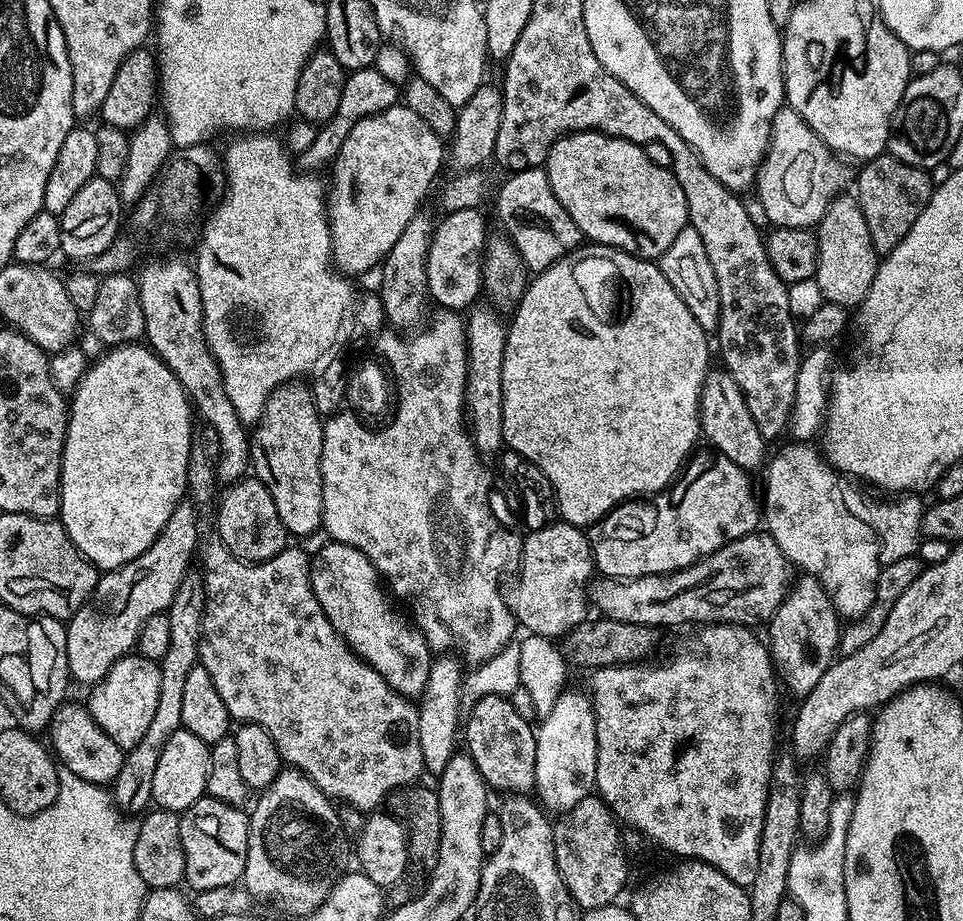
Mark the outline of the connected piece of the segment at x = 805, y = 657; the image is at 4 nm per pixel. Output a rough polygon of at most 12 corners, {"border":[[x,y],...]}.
{"border":[[801,575],[767,621],[778,680],[803,698],[837,659],[842,622]]}

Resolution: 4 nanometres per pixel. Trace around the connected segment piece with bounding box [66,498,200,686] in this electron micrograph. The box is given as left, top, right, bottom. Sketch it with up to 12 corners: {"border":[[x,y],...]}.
{"border":[[188,498],[67,621],[71,679],[98,683],[167,612],[200,524]]}

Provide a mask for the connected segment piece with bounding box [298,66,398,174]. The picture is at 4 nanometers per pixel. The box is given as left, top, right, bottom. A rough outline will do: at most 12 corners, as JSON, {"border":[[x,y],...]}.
{"border":[[375,66],[344,77],[332,120],[299,153],[308,174],[327,169],[359,120],[398,103]]}

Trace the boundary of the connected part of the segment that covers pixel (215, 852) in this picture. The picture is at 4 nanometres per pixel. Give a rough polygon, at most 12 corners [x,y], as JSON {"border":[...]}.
{"border":[[207,794],[179,813],[184,880],[233,886],[249,813]]}

